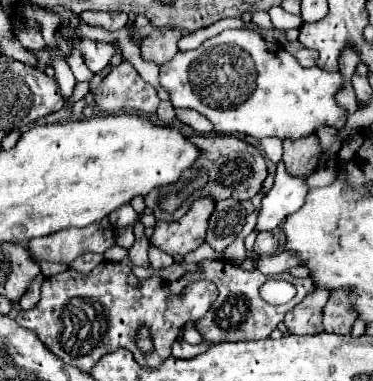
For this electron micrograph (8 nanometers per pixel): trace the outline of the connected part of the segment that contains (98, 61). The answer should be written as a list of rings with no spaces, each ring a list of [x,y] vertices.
[[[74,38],[74,46],[82,50],[86,66],[92,72],[100,72],[112,60],[112,56],[116,54],[116,50],[110,44],[106,44],[106,42],[98,44],[98,42],[90,42],[86,38]]]

